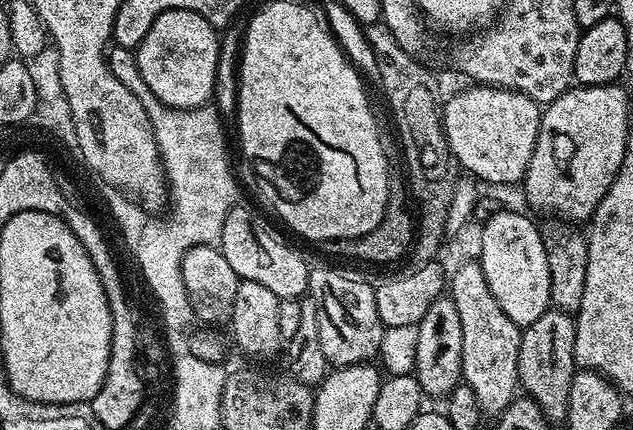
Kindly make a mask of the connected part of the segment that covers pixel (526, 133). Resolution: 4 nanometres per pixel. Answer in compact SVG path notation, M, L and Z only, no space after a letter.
M469 87L473 88L455 93L443 104L444 133L452 159L478 181L520 185L535 150L542 105L509 88Z

